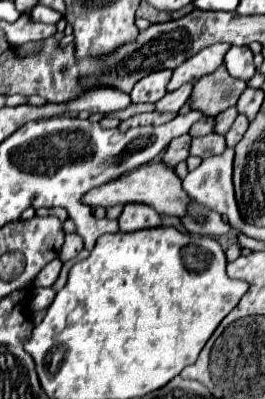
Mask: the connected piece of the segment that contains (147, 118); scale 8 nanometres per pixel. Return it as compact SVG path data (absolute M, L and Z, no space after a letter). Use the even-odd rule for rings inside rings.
M142 113L142 115L134 115L134 117L130 117L130 119L126 119L126 121L122 121L122 125L120 125L120 129L122 131L126 131L126 129L130 129L130 127L136 127L136 125L160 125L160 123L168 123L172 117L176 117L178 113Z

